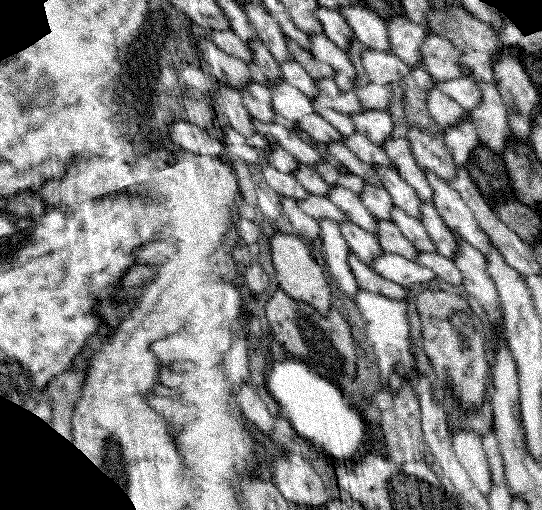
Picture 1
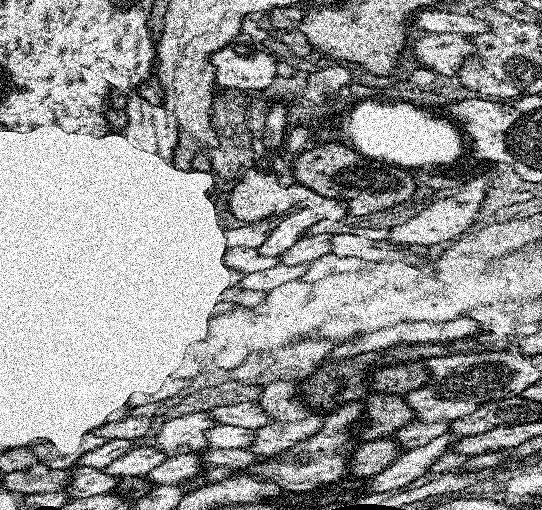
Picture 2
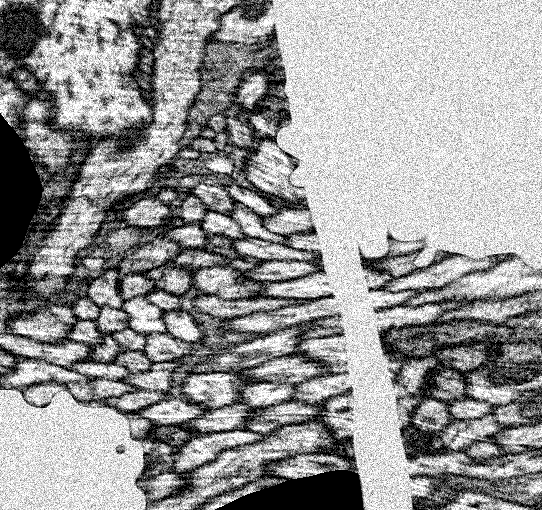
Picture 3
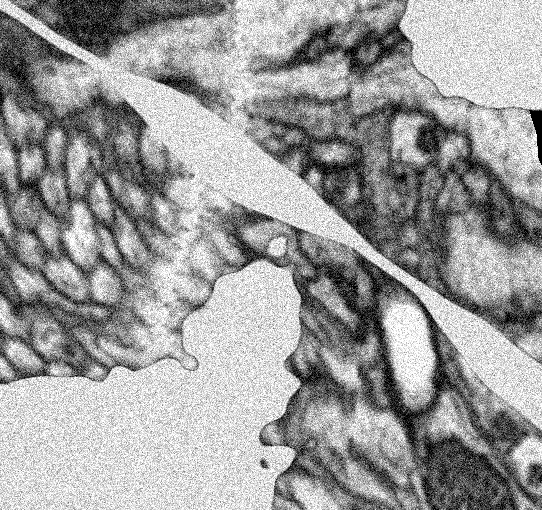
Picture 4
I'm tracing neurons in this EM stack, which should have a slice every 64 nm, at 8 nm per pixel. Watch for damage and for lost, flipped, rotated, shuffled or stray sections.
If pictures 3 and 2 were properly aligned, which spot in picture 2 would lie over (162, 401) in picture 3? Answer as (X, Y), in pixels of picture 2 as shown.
(145, 445)

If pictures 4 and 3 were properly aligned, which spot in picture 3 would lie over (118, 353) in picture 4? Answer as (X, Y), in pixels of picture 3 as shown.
(283, 340)

